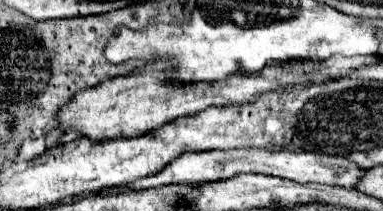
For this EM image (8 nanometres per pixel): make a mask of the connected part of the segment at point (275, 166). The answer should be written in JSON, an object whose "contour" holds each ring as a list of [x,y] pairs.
{"contour":[[[249,148],[249,150],[209,150],[209,152],[187,152],[175,162],[167,164],[161,172],[137,180],[131,188],[157,188],[167,184],[199,184],[199,182],[219,182],[233,178],[237,174],[265,174],[287,178],[299,184],[325,184],[339,188],[355,188],[365,176],[365,168],[359,168],[345,156],[329,156],[315,152],[299,152],[285,148]]]}

